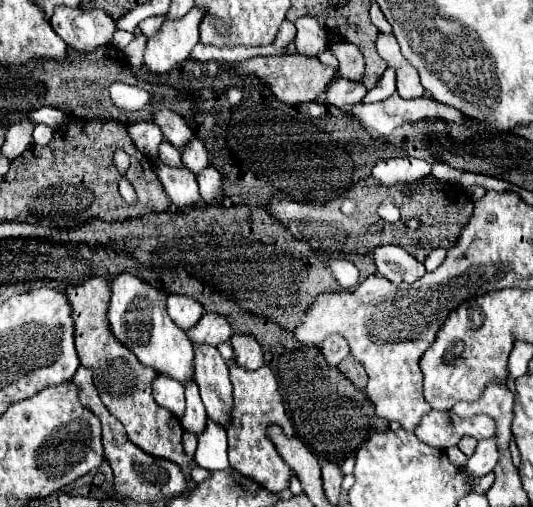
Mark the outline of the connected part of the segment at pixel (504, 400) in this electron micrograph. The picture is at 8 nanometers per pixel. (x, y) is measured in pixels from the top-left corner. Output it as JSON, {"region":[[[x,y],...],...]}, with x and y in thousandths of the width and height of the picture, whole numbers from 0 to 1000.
{"region":[[[916,759],[908,779],[886,795],[859,793],[848,811],[865,824],[891,817],[914,817],[931,826],[934,850],[957,850],[964,826],[964,783],[953,763],[946,759]]]}

